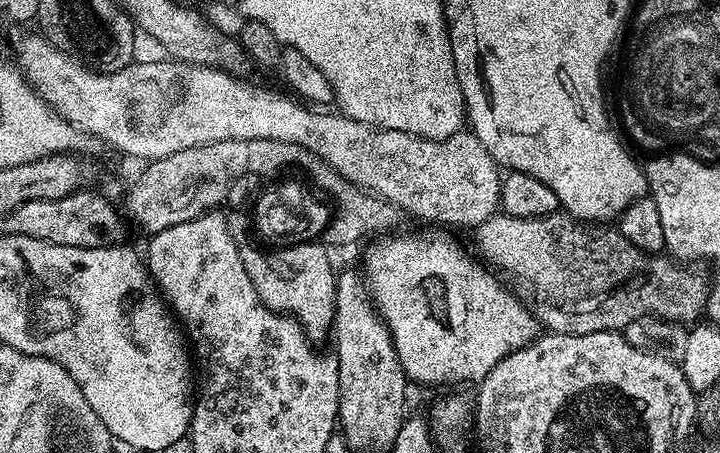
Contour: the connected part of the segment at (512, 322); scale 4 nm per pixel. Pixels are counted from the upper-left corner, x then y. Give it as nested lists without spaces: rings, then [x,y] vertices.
[[[436,226],[427,230],[429,232],[385,234],[367,245],[362,275],[368,293],[384,319],[384,325],[390,330],[398,362],[402,362],[402,370],[409,381],[423,386],[460,384],[463,380],[479,382],[487,372],[494,370],[494,366],[498,366],[502,358],[536,339],[538,321],[529,305],[515,291],[508,289],[507,292],[500,285],[501,277],[489,271],[469,249],[468,253],[451,236],[451,231]]]

